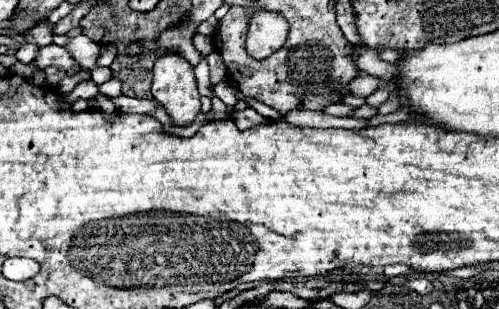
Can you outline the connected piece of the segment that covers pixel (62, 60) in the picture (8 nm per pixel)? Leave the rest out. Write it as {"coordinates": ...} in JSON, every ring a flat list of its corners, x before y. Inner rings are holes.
{"coordinates":[[51,43,51,45,47,45,47,47,39,47,39,53,37,53,37,57,35,57,35,65,39,67,39,69,45,69,45,67,49,67,49,65,55,65,55,67,73,67,73,65,77,65,75,63,75,59,67,53,67,49,65,47,59,47,59,45,55,45,55,43]]}

